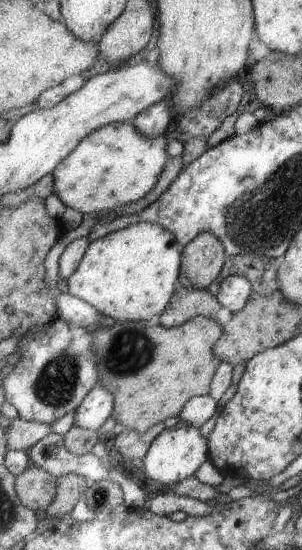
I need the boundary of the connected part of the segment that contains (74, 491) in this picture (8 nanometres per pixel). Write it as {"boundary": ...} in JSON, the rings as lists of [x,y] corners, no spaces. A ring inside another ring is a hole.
{"boundary":[[[69,473],[57,479],[56,499],[46,510],[49,517],[66,518],[77,505],[78,501],[89,490],[91,481],[87,477]]]}

